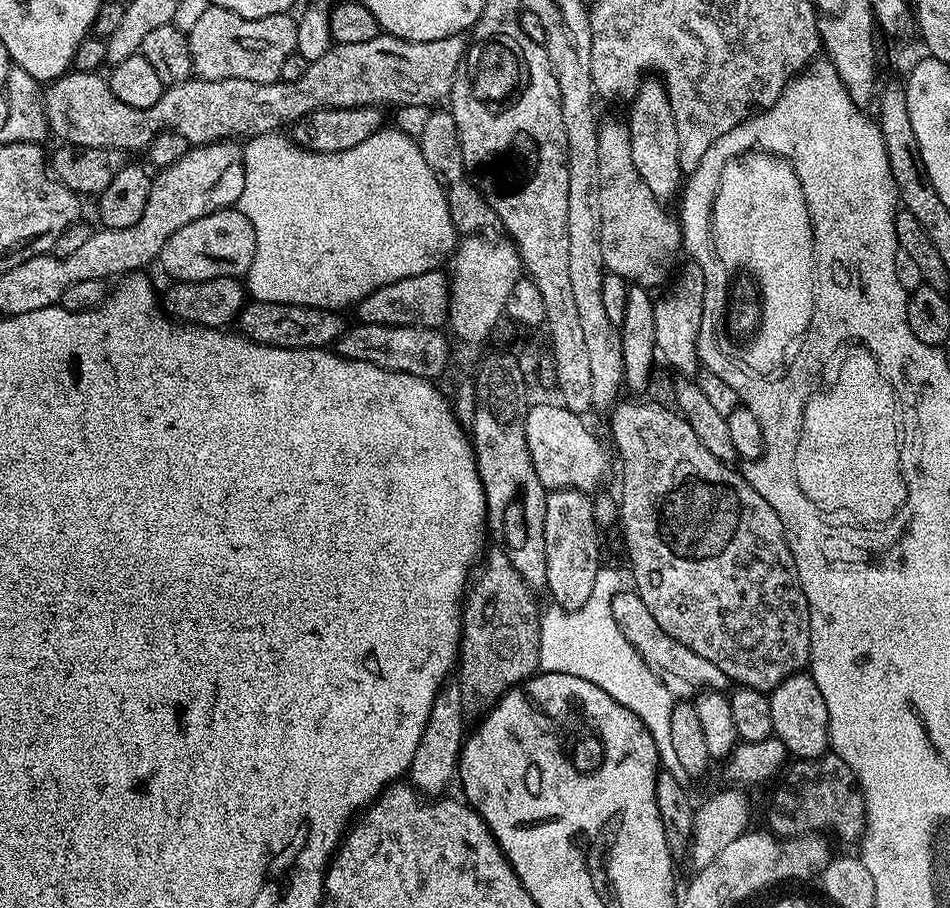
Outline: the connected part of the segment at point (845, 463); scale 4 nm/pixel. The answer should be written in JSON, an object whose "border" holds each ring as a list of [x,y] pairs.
{"border":[[[865,348],[853,349],[841,362],[836,381],[804,406],[794,474],[802,494],[828,523],[870,528],[894,519],[906,498],[900,471],[898,401],[875,358]]]}

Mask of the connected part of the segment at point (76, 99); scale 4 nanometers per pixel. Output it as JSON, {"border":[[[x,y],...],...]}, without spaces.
{"border":[[[381,34],[370,38],[370,42],[350,42],[349,44],[333,43],[327,52],[322,54],[322,58],[311,61],[308,69],[305,70],[305,76],[300,81],[293,84],[277,82],[274,84],[263,84],[262,82],[246,82],[246,78],[226,78],[225,80],[202,80],[193,78],[182,82],[181,84],[174,84],[165,87],[162,98],[158,98],[158,102],[154,102],[154,106],[146,106],[139,108],[138,106],[126,106],[126,102],[121,102],[120,99],[114,98],[114,94],[110,90],[107,79],[103,75],[94,72],[78,72],[69,70],[63,76],[58,77],[57,80],[51,81],[43,89],[43,103],[44,103],[44,116],[48,120],[48,131],[53,137],[55,135],[60,142],[65,145],[76,144],[79,148],[119,148],[125,154],[131,154],[139,150],[147,149],[149,142],[160,132],[177,132],[182,134],[182,138],[188,140],[189,145],[199,146],[202,144],[214,144],[217,142],[228,142],[233,138],[240,138],[236,136],[244,136],[243,138],[251,138],[253,136],[261,136],[267,132],[280,132],[287,129],[289,126],[301,120],[304,116],[308,116],[314,110],[319,108],[367,108],[369,106],[385,106],[384,104],[394,104],[397,109],[406,106],[431,107],[440,101],[442,98],[447,99],[451,95],[453,80],[456,77],[457,70],[463,65],[464,53],[467,51],[467,41],[463,35],[450,35],[442,39],[431,39],[430,42],[410,42],[403,40],[397,36],[389,36]]]}

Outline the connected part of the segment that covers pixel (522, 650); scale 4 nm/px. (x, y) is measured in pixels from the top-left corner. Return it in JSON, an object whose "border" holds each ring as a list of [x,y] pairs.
{"border":[[[496,546],[491,548],[473,571],[462,601],[458,683],[462,706],[468,714],[487,712],[501,696],[535,676],[540,668],[542,612],[540,608],[536,609],[533,589],[528,588],[522,574],[510,566],[510,558],[506,558],[503,550]]]}

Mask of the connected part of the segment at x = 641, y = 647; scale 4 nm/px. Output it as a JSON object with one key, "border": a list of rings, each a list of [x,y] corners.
{"border":[[[621,590],[614,594],[612,610],[614,621],[629,640],[630,646],[638,652],[646,666],[657,675],[672,696],[692,698],[705,690],[723,693],[729,691],[728,676],[722,674],[722,670],[718,670],[718,666],[714,666],[714,662],[706,662],[706,658],[698,658],[698,654],[694,654],[694,650],[690,650],[674,638],[670,638],[670,634],[666,634],[662,630],[662,626],[658,626],[658,622],[654,622],[654,614],[650,614],[650,610],[646,610],[646,602],[642,602],[642,598],[635,590],[628,590],[628,592]]]}

